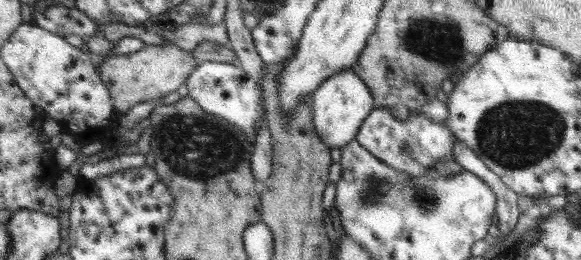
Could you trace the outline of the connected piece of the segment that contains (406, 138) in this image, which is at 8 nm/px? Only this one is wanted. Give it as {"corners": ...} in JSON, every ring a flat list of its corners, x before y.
{"corners":[[380,108,373,109,368,114,366,121,360,126,356,141,392,169,417,178,434,176,434,169,440,160,453,160,452,146,456,137,447,123,434,122,426,118,422,112,410,115,407,120,401,121,392,116,389,109]]}

